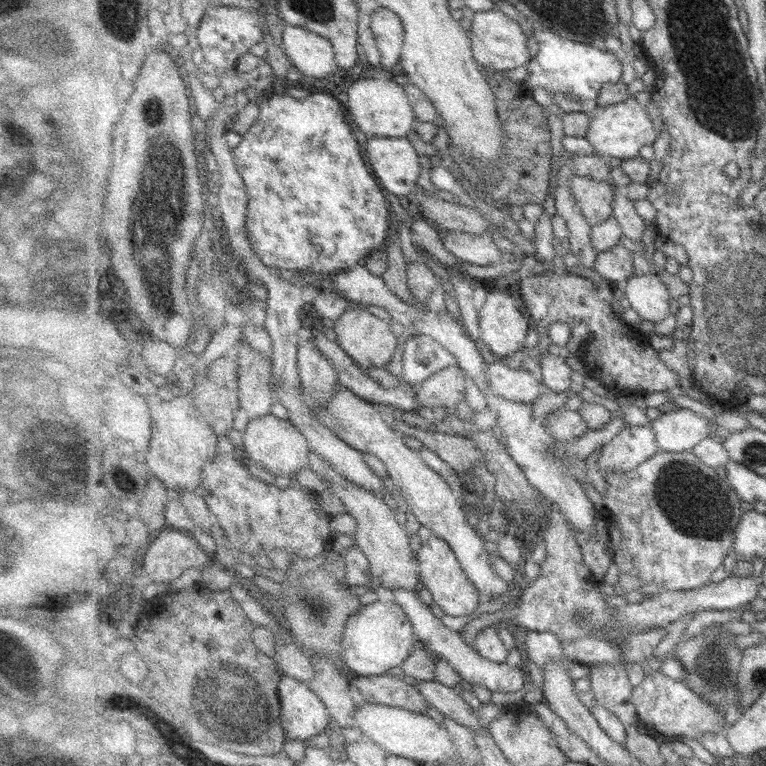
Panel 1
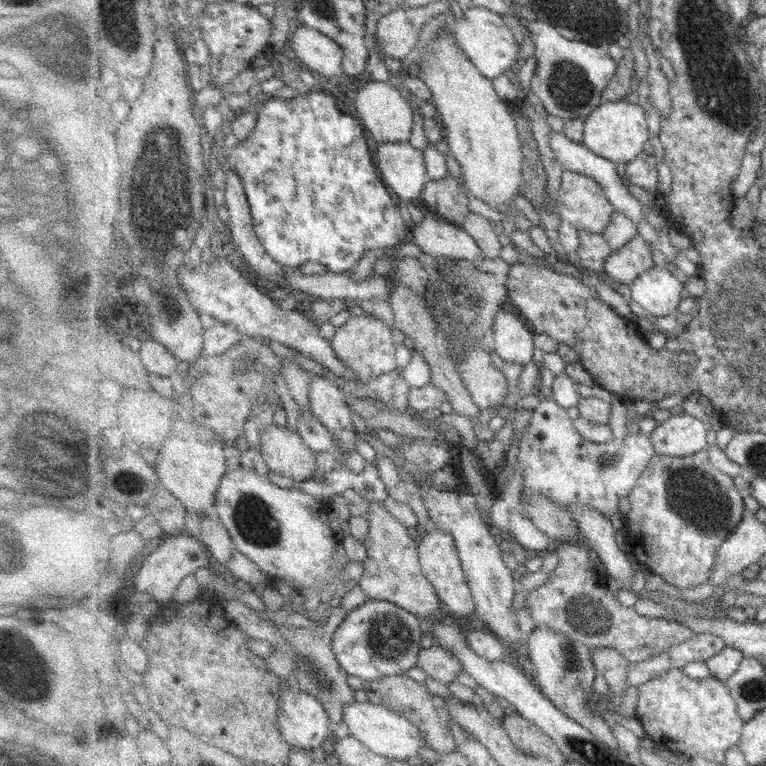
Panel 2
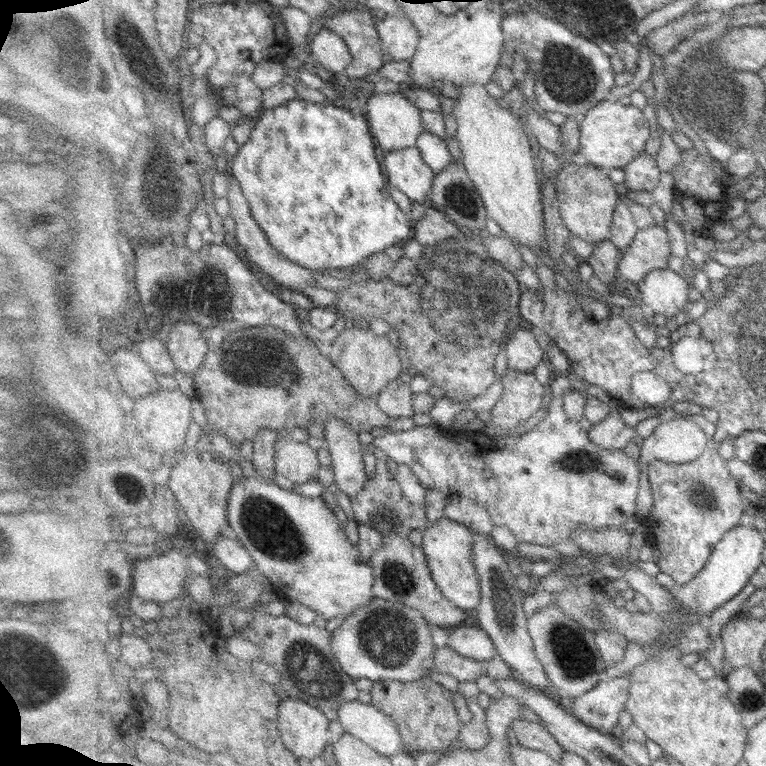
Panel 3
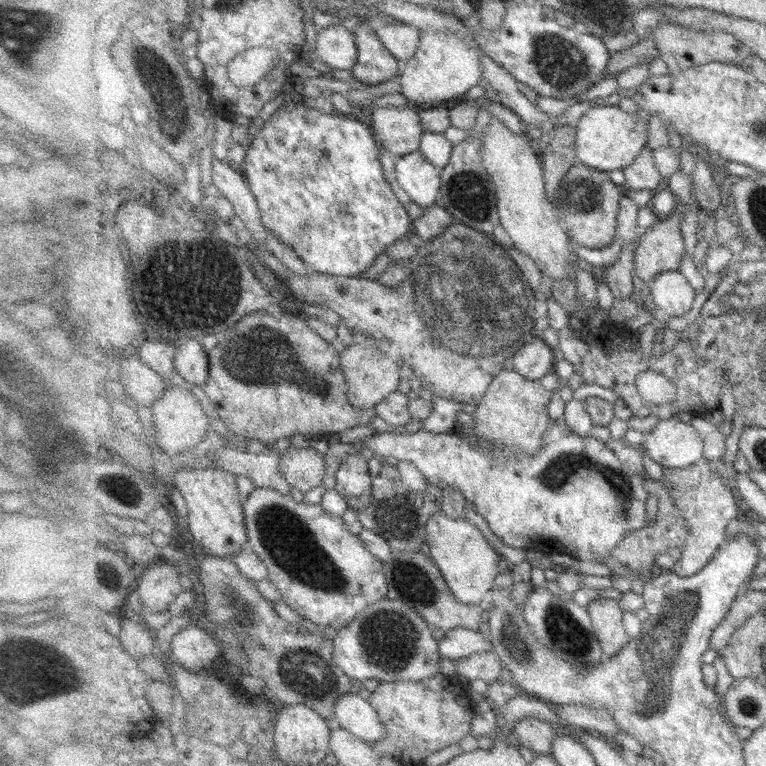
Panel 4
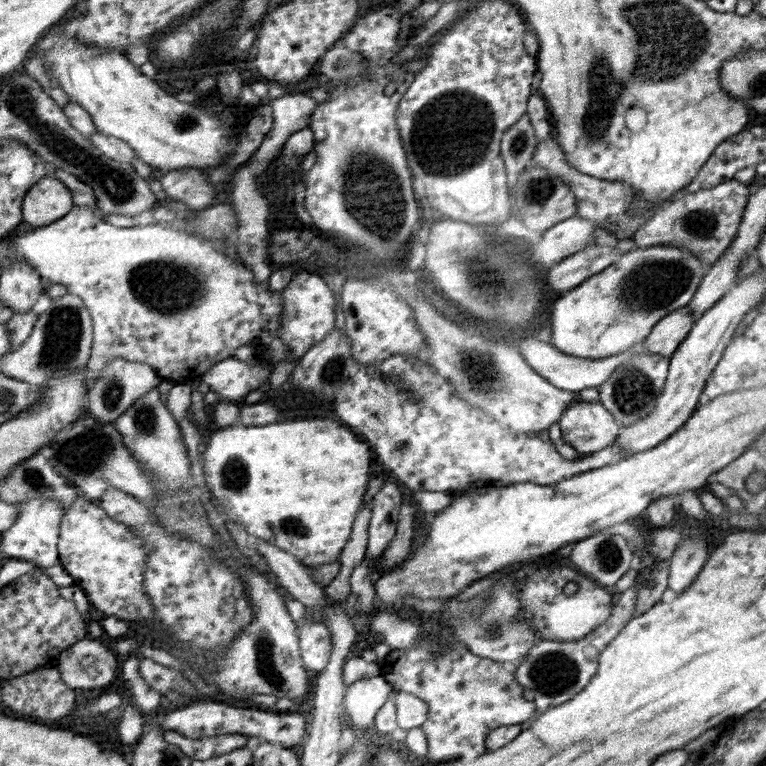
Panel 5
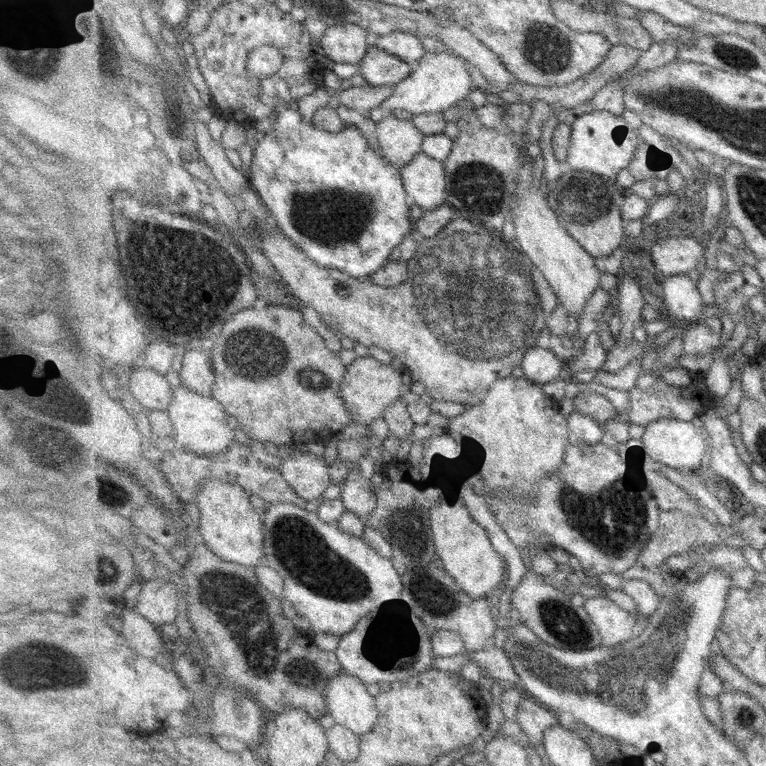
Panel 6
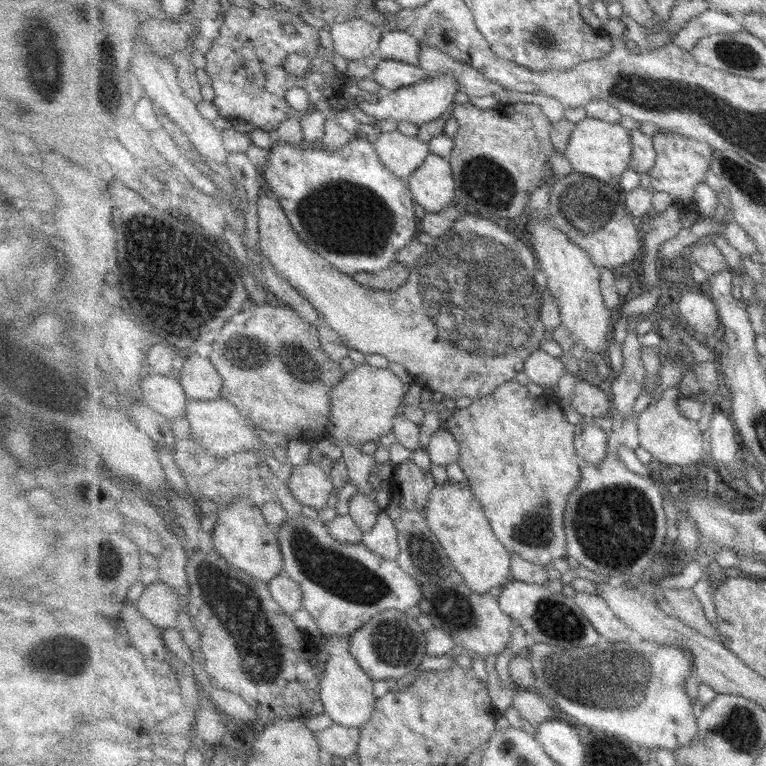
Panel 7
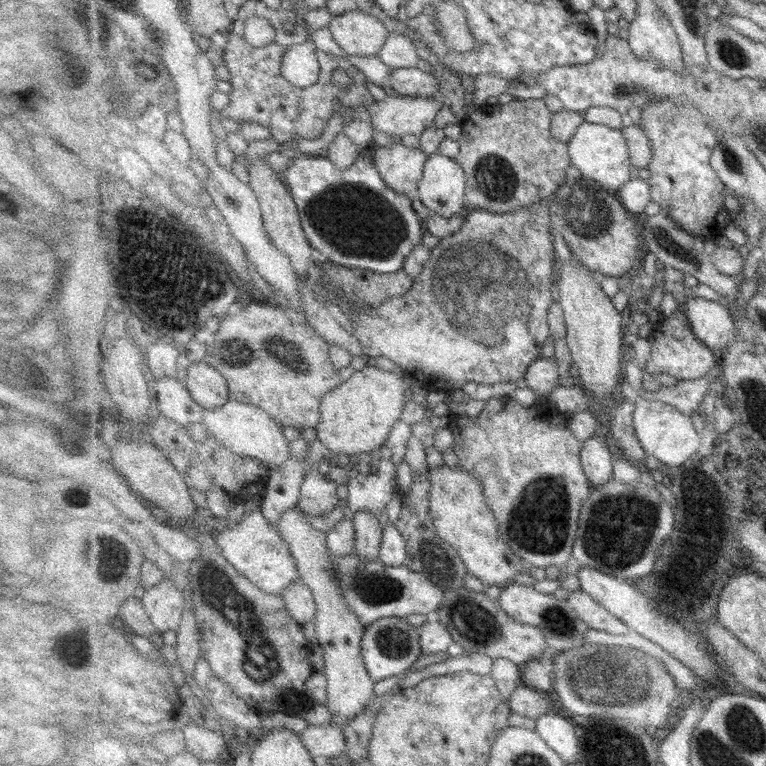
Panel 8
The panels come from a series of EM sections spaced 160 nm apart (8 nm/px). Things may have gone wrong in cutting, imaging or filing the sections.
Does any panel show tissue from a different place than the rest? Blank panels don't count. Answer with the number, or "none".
5

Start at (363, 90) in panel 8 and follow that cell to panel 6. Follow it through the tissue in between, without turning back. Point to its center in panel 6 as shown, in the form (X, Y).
(241, 25)

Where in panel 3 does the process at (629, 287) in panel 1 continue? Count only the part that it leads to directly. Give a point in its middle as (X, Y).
(664, 293)

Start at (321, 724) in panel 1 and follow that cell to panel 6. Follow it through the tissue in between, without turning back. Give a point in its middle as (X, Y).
(296, 744)

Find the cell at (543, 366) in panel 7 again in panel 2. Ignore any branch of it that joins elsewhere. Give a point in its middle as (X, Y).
(512, 342)

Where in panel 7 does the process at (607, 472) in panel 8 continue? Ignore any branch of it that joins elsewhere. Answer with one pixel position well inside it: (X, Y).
(591, 442)

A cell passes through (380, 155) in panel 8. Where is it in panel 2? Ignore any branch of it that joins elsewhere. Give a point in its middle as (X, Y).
(389, 118)

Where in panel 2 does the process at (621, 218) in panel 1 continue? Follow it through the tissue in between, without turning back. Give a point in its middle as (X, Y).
(573, 157)

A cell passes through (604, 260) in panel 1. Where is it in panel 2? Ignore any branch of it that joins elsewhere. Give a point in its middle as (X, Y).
(624, 266)

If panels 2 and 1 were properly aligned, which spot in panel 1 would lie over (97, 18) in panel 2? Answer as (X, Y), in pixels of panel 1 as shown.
(97, 18)

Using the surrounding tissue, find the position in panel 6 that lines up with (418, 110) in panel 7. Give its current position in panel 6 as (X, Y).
(418, 110)

